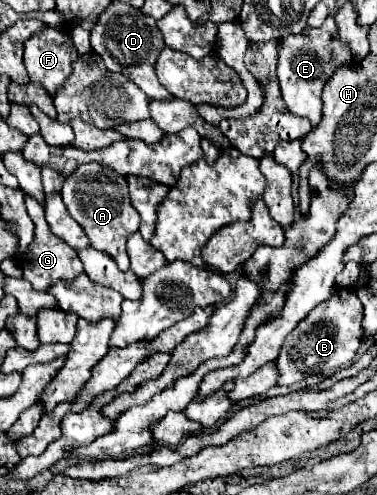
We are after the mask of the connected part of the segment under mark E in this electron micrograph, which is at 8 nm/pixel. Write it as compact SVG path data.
M327 17L325 23L317 29L307 27L299 35L281 39L279 59L277 59L277 79L279 79L287 109L293 115L307 117L311 125L317 125L321 121L323 85L335 73L335 69L339 69L339 65L343 65L345 61L351 61L351 47L345 41L341 41L339 29L333 17Z

